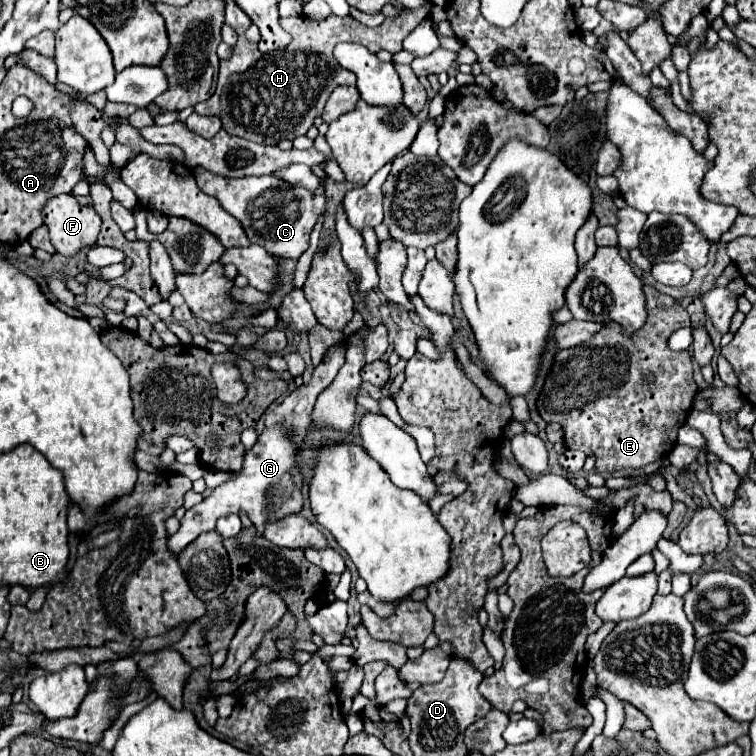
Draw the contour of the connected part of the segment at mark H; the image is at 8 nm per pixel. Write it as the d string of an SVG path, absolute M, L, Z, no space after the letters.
M429 5L415 9L415 11L409 11L409 13L401 13L397 19L385 19L385 23L381 27L375 27L375 29L361 25L353 17L337 17L337 15L331 15L323 21L313 21L308 17L280 18L282 28L289 31L293 37L291 45L285 49L285 55L263 55L263 53L259 53L259 49L257 49L259 29L255 25L251 25L243 35L239 35L231 57L221 61L215 95L205 103L197 103L193 109L199 115L219 117L223 123L223 129L227 133L233 133L237 137L245 137L249 141L257 141L263 145L277 145L283 139L291 141L291 139L307 133L307 129L313 125L313 119L323 113L323 107L325 107L325 103L327 103L327 99L335 87L355 85L355 75L349 73L347 69L343 69L341 65L337 65L337 61L333 59L333 47L337 43L341 43L341 41L363 43L371 53L377 53L381 49L387 49L389 53L397 53L397 51L401 51L401 41L427 15L429 15Z

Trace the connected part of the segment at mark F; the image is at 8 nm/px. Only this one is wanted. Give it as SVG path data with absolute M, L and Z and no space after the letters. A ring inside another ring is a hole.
M73 195L53 197L43 209L43 221L51 233L51 243L55 251L65 257L75 257L83 247L95 245L99 229L101 229L101 217L95 213L95 209L79 205Z

